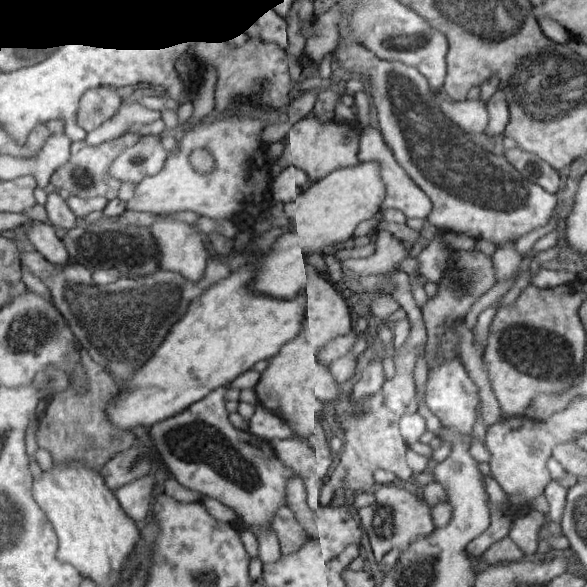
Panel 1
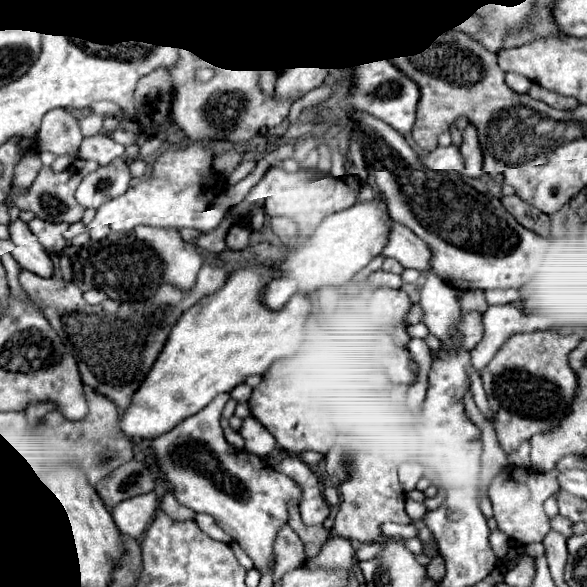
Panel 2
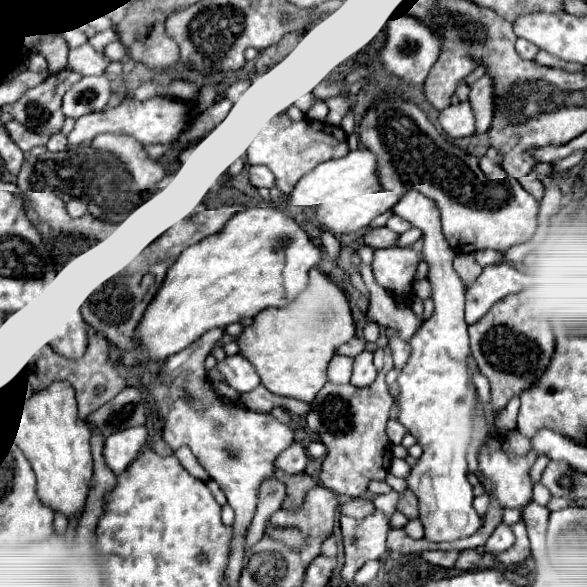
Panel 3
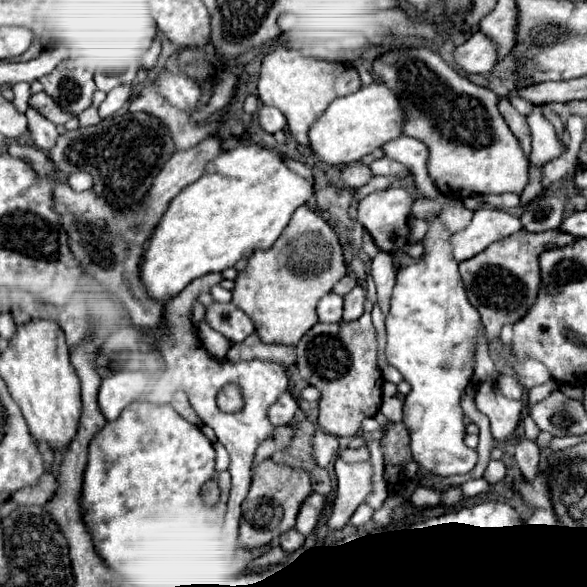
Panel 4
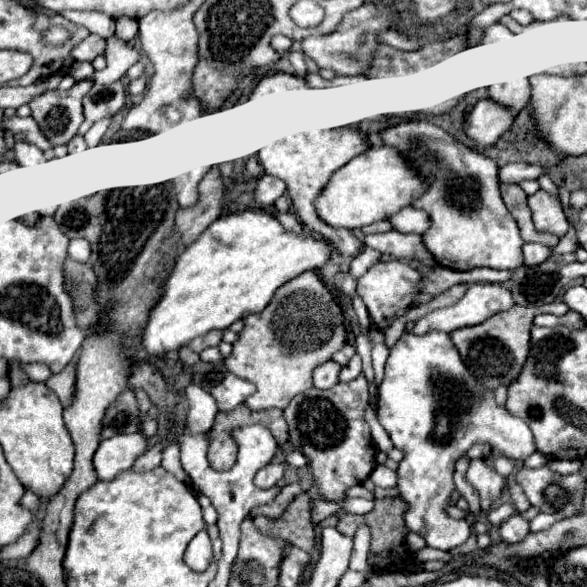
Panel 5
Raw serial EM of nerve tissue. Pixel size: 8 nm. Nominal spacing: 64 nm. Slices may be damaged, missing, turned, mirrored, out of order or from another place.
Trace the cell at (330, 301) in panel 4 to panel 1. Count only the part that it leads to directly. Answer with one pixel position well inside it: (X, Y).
(344, 370)

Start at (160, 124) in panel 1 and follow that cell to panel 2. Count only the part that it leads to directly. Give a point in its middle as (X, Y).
(105, 151)

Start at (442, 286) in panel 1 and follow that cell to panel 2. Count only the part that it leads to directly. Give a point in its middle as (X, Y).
(472, 328)

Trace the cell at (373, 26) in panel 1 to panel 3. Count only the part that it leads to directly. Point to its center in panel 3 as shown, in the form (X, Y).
(412, 49)

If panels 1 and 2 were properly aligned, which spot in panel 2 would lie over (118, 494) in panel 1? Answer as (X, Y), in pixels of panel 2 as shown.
(112, 512)

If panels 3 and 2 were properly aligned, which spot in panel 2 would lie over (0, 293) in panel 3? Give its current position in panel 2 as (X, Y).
(29, 392)

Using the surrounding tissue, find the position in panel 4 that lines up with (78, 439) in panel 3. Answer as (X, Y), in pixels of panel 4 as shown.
(66, 384)

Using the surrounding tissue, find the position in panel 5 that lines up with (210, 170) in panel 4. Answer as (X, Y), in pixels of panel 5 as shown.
(207, 233)

